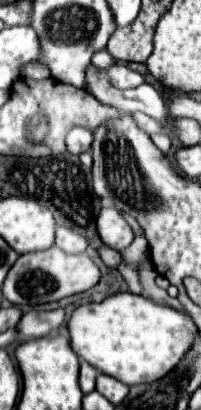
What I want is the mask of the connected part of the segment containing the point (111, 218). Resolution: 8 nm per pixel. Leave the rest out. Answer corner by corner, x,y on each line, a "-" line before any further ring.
104,204
102,212
98,216
98,234
104,244
108,244
114,250
124,250
132,244
134,232
128,226
128,222
118,214
114,206

